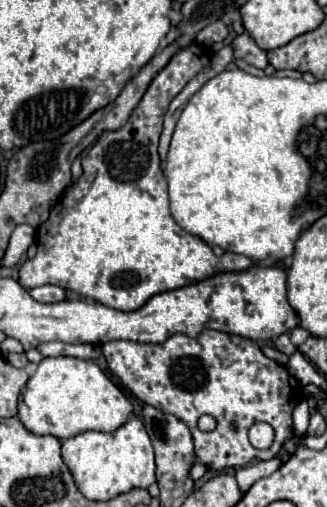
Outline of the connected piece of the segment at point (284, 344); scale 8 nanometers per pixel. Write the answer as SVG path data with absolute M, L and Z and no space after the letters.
M282 333L282 335L278 335L278 337L274 339L274 347L276 347L278 351L286 353L286 355L292 355L294 349L296 349L296 347L290 343L290 337L288 337L286 333Z

